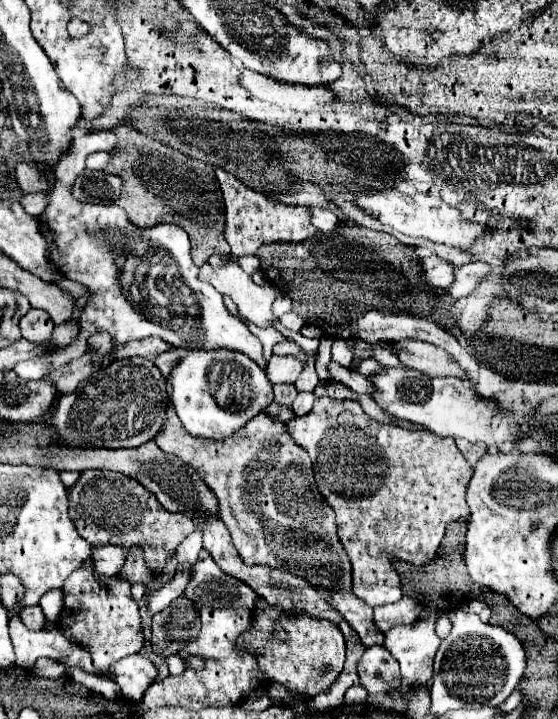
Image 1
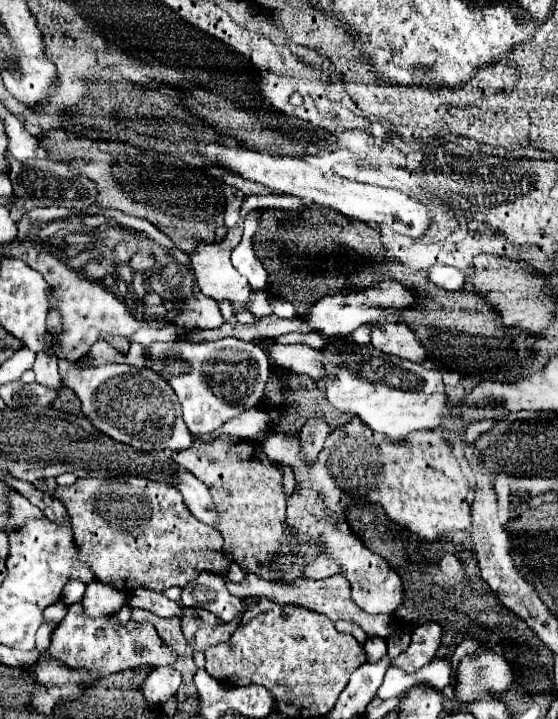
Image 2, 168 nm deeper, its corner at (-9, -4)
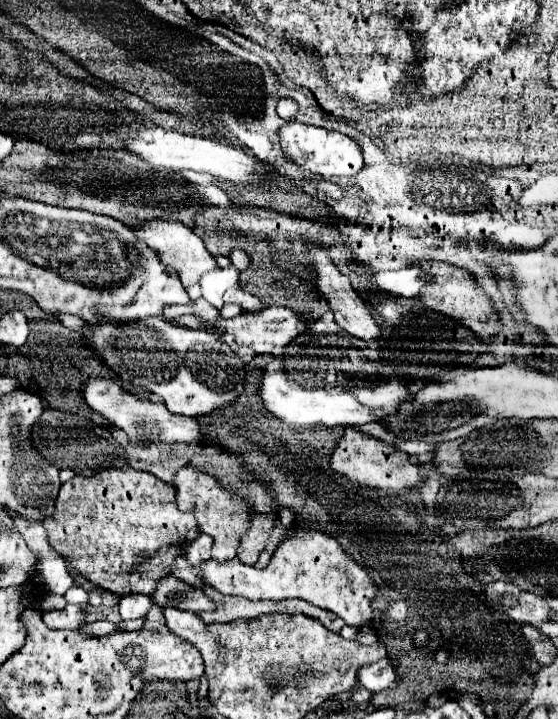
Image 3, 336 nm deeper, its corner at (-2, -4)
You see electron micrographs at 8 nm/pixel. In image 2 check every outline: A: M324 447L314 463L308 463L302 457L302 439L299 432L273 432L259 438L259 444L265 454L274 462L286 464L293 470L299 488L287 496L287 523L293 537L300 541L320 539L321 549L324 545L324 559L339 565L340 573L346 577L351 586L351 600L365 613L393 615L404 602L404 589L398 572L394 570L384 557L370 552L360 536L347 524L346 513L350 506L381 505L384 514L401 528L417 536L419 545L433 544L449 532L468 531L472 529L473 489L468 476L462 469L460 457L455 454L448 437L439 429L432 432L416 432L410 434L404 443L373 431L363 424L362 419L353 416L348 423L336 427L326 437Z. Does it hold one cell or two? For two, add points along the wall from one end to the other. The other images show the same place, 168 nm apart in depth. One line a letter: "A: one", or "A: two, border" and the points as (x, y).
A: one

